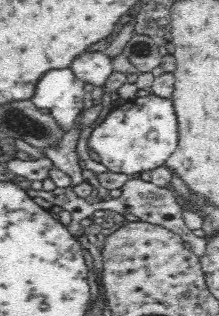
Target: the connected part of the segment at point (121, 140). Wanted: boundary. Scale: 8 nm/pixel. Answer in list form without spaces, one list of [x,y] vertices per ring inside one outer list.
[[[149,93],[136,97],[110,111],[110,116],[92,129],[87,139],[88,151],[98,153],[102,165],[114,173],[129,176],[165,165],[179,140],[178,118],[171,98]]]

